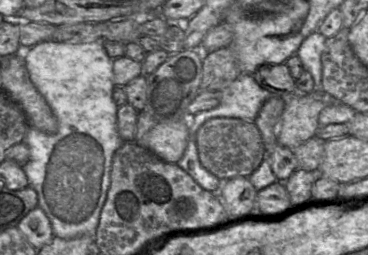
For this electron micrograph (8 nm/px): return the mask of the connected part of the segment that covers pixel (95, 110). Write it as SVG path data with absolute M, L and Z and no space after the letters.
M96 40L88 43L65 43L57 41L40 42L29 49L23 50L23 58L31 82L36 87L38 92L44 97L52 112L57 118L58 129L54 134L46 134L36 128L29 127L24 138L24 143L28 146L30 151L30 158L28 163L23 167L27 176L29 186L32 187L38 195L38 206L45 212L49 218L53 234L55 237L62 239L74 239L83 235L93 235L97 229L100 213L107 198L108 190L110 187L110 172L112 167L112 158L114 153L124 144L118 133L117 128L117 111L118 106L113 99L114 73L113 62L104 48L104 40Z

